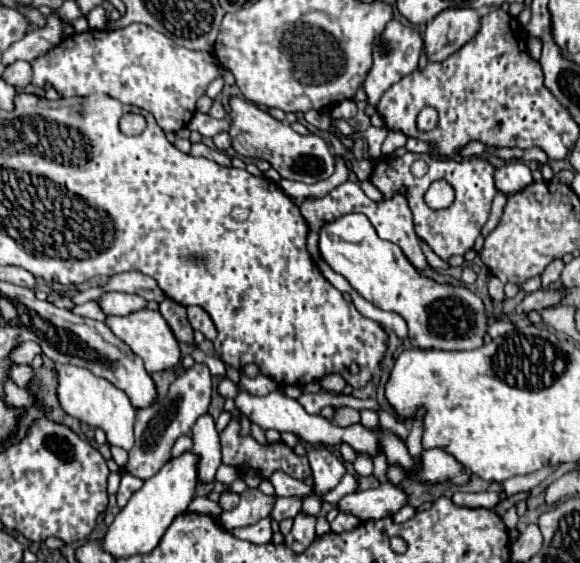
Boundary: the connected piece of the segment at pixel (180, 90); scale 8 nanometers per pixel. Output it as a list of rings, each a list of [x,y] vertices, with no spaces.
[[[131,23],[129,27],[123,27],[117,31],[91,29],[85,33],[69,35],[47,55],[33,61],[33,85],[37,85],[37,87],[51,85],[61,97],[109,95],[125,105],[135,105],[135,107],[149,111],[151,115],[155,115],[157,125],[165,133],[175,133],[191,121],[197,99],[201,95],[205,95],[207,85],[213,79],[217,79],[221,75],[221,71],[223,71],[223,67],[211,53],[191,51],[187,47],[173,43],[173,39],[165,37],[163,33],[155,31],[153,27],[149,27],[145,23]]]

